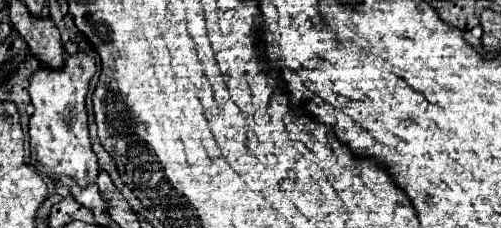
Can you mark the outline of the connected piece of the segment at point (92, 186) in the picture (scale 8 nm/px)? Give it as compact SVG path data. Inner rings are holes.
M84 53L66 59L60 71L42 69L30 79L30 99L34 115L30 117L30 163L44 175L60 175L54 181L68 185L70 195L88 209L108 211L108 203L100 197L96 177L98 163L88 139L86 95L90 79L96 73L96 61Z

